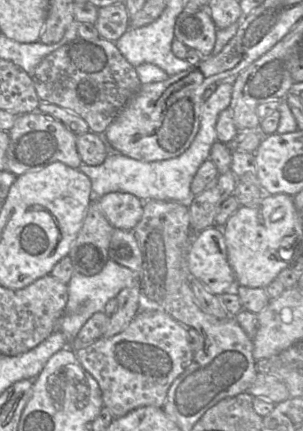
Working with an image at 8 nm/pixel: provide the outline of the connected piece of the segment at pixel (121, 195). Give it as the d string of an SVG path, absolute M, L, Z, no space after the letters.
M109 192L98 198L100 209L114 227L133 230L143 214L144 201L126 192Z

